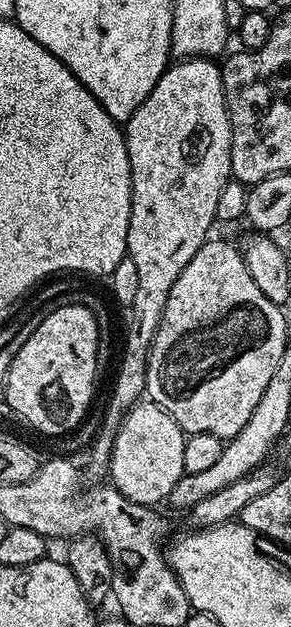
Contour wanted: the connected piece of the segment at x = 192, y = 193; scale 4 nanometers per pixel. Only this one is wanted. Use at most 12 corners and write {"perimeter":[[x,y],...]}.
{"perimeter":[[173,62],[123,124],[138,293],[93,461],[148,385],[232,179],[221,64]]}

